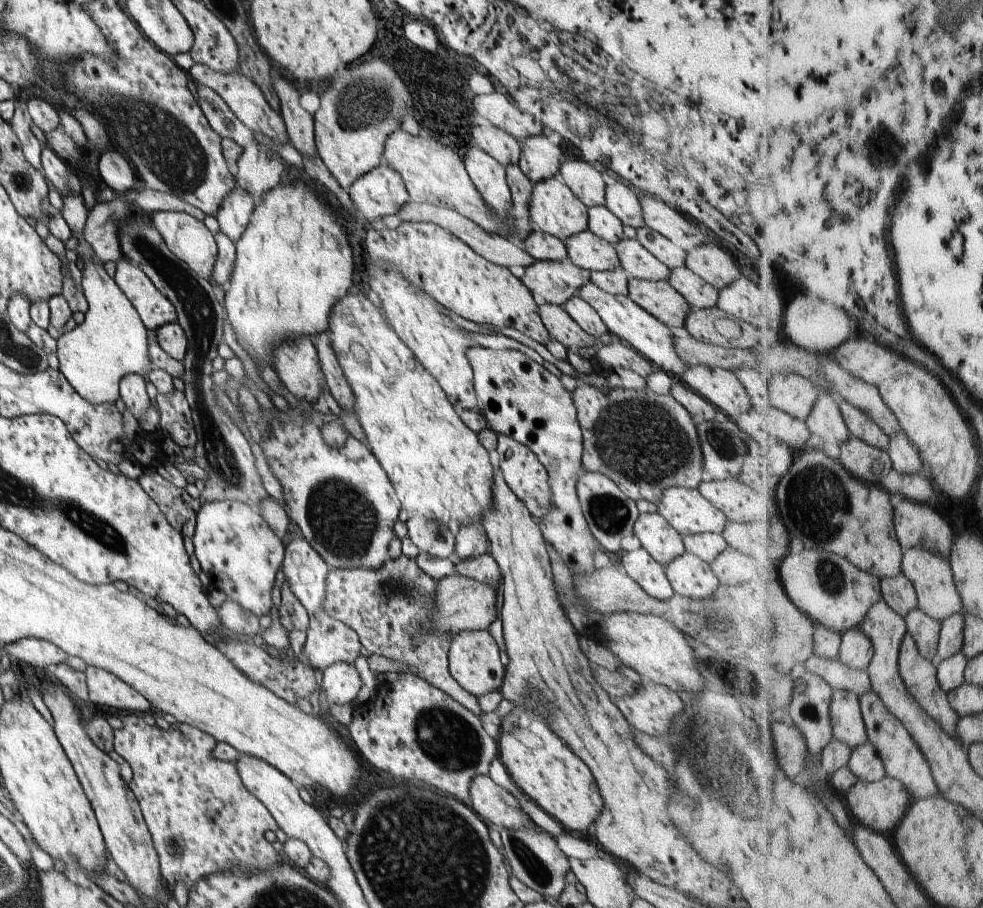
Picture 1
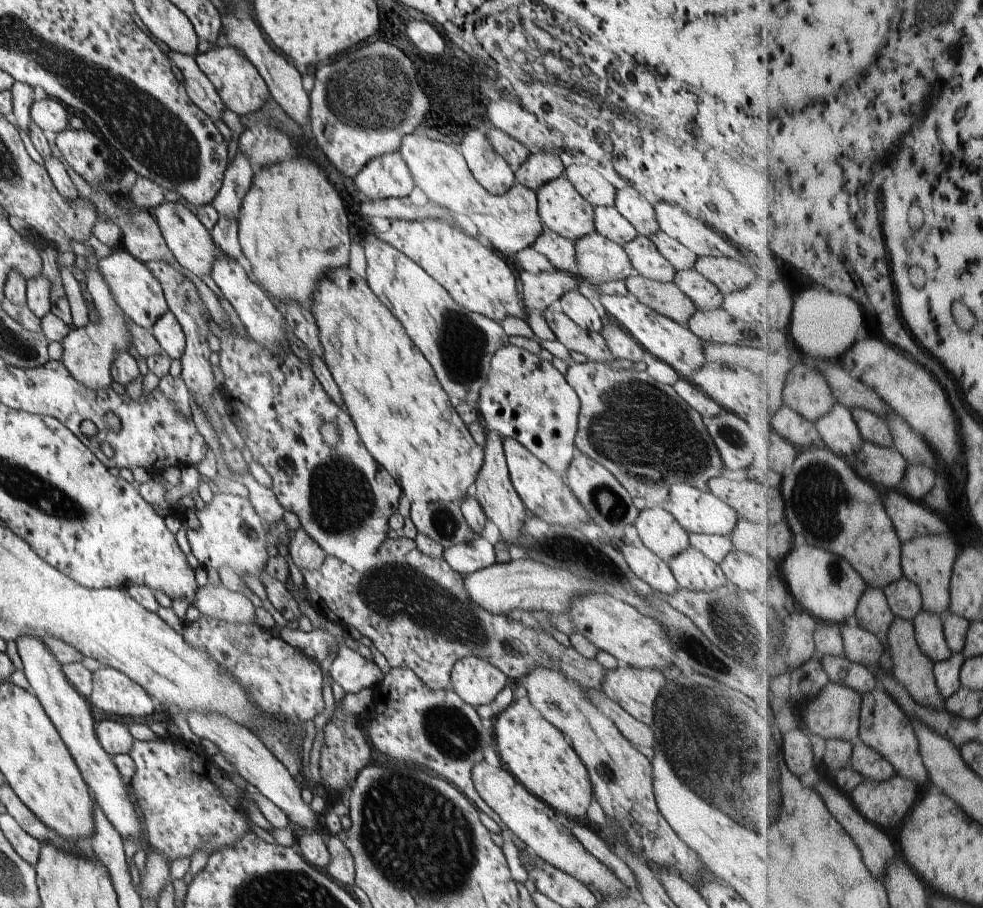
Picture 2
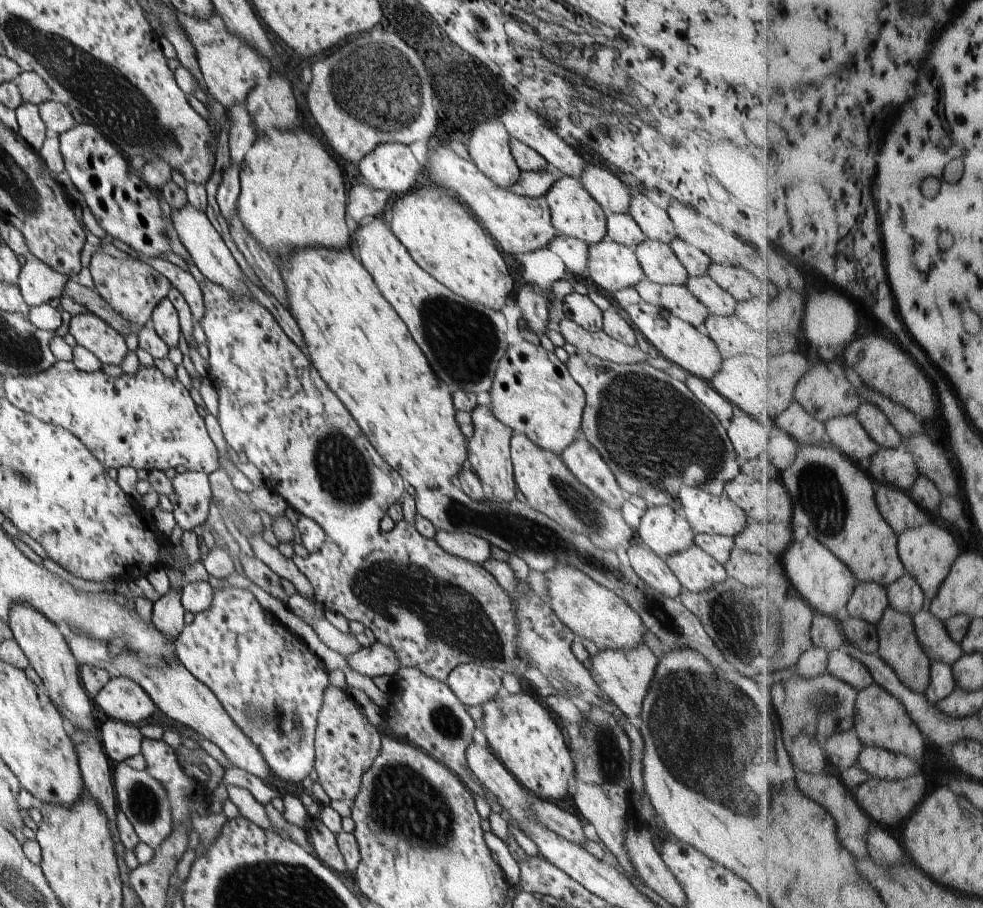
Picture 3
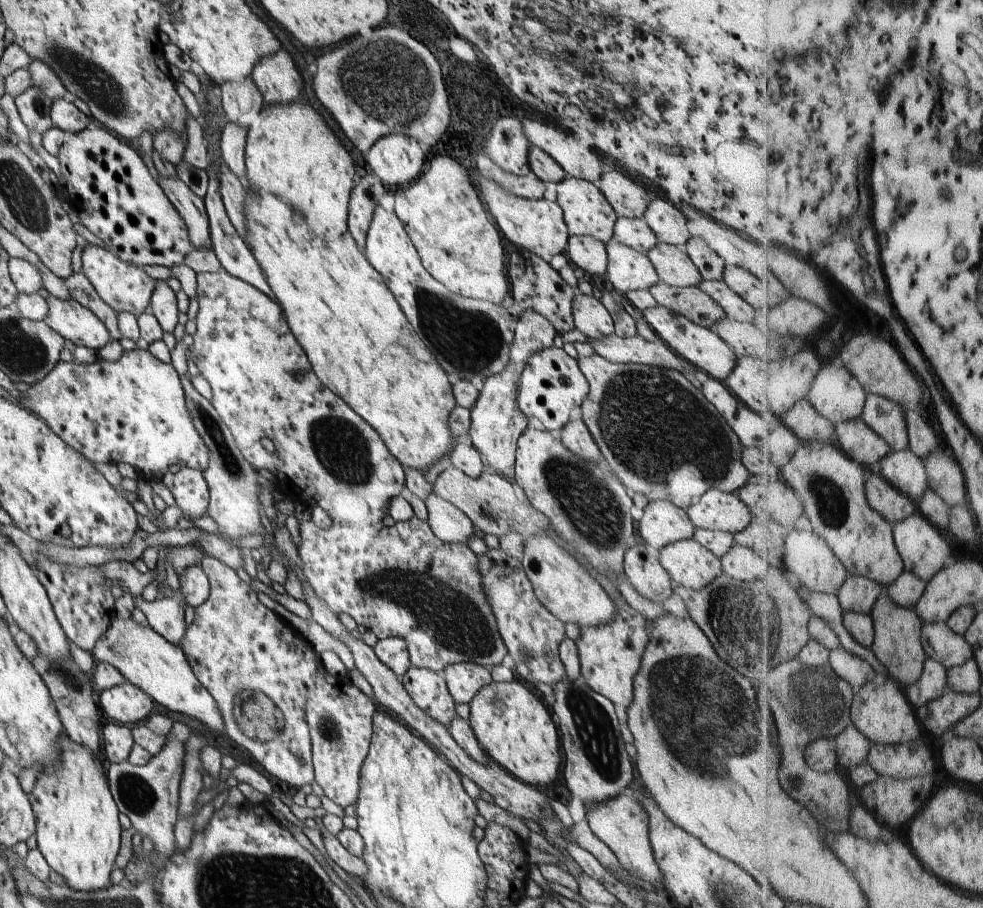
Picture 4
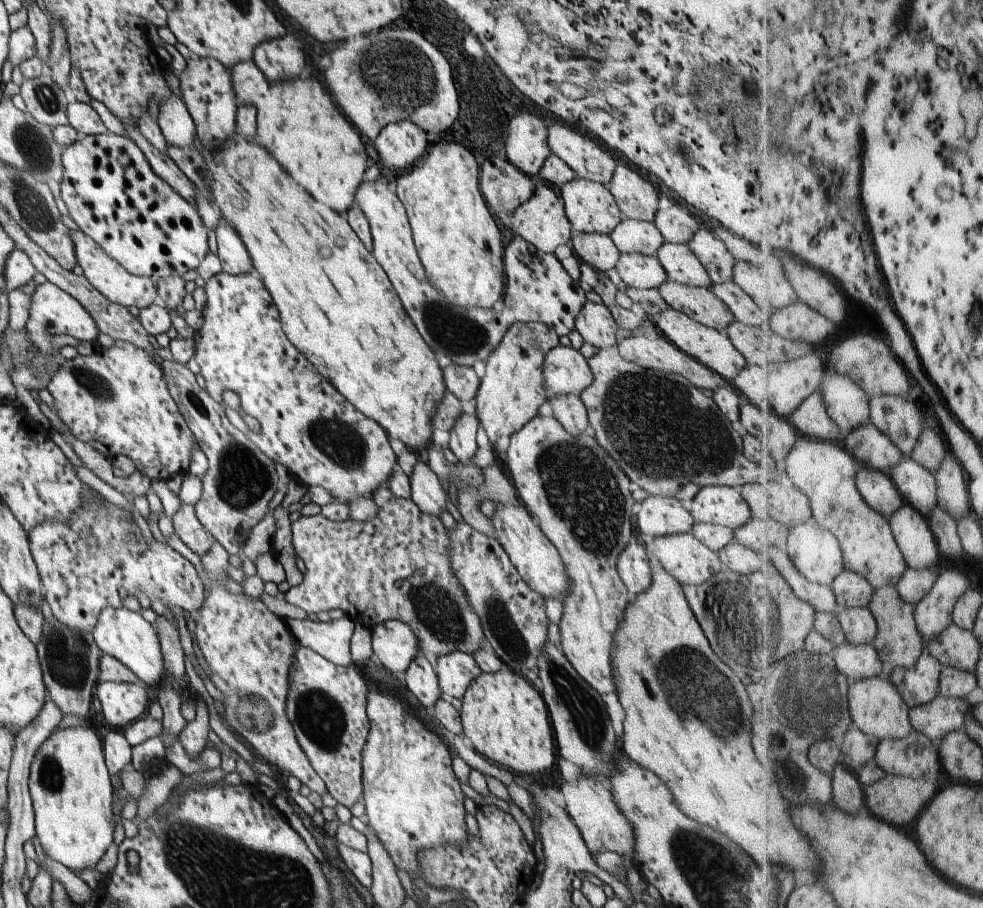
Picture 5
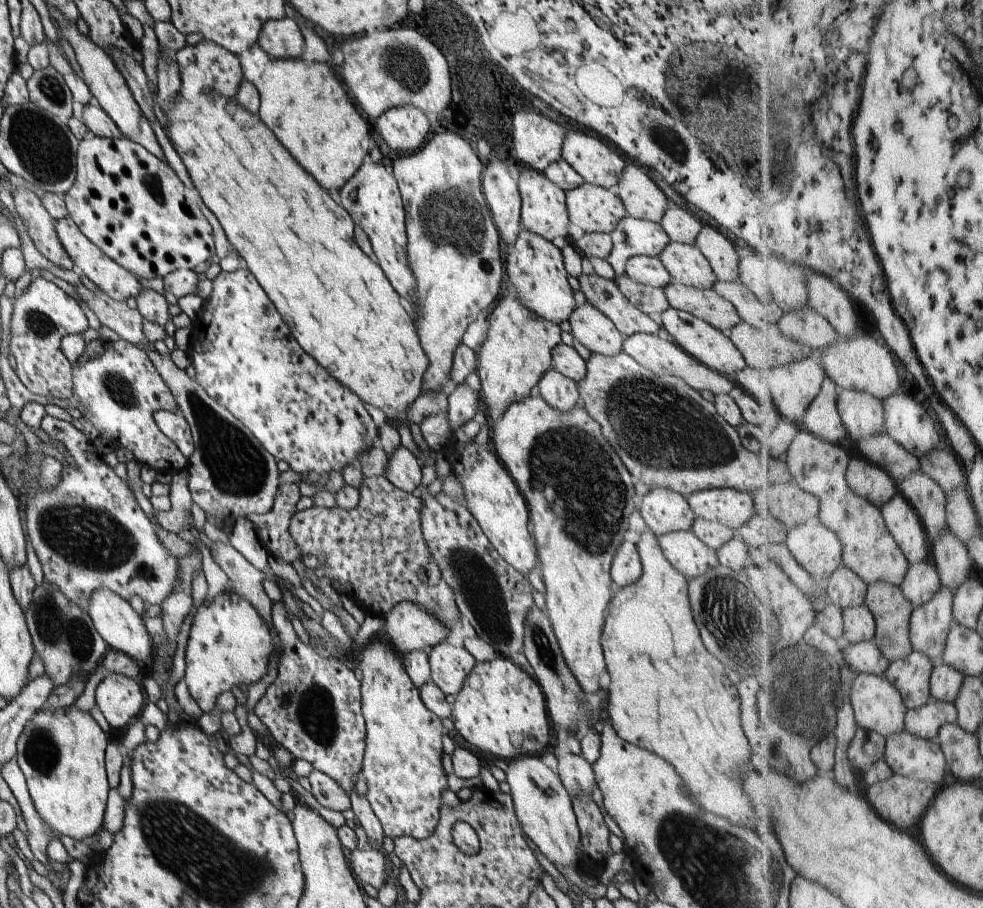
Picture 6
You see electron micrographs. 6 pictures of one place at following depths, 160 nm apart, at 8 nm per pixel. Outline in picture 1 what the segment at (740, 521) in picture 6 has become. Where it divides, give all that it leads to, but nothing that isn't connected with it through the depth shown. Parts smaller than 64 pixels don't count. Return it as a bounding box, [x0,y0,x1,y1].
[657,486,728,537]

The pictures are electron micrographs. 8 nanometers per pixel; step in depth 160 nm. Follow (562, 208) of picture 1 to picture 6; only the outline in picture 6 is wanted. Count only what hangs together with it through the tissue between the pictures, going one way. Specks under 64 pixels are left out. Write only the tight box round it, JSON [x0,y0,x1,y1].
[565,183,626,233]

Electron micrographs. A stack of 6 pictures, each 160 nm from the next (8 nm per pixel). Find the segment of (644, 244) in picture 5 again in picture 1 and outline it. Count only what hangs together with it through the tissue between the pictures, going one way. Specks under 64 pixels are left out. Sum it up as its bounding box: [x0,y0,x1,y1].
[587,204,625,245]

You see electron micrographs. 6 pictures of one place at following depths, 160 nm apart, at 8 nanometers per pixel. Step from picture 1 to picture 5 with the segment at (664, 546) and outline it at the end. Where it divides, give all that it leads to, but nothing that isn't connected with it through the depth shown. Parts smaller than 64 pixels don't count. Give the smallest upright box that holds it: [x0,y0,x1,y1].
[636,495,696,537]

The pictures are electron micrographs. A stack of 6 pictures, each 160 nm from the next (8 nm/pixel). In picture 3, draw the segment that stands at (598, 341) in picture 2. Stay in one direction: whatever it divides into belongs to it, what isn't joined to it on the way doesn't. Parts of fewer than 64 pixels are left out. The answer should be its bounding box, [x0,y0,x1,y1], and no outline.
[559,319,652,365]

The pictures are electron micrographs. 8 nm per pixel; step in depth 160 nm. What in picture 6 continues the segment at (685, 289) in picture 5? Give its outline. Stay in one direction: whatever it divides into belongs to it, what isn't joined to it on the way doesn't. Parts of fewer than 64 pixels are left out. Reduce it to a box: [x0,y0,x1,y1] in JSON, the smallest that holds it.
[663,282,741,333]

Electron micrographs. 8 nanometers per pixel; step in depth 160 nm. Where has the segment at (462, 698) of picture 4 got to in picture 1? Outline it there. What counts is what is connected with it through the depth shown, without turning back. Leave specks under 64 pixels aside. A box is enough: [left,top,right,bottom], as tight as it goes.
[449,630,505,699]

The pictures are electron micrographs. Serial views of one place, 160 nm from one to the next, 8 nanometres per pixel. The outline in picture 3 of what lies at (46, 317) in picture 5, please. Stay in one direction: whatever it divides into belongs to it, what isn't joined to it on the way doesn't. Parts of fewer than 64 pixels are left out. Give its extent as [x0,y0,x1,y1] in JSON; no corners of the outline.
[68,311,129,365]

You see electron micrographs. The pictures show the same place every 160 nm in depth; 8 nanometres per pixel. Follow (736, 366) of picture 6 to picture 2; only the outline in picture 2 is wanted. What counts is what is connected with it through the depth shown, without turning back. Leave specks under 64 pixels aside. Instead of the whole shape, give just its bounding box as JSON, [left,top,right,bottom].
[577,285,706,380]

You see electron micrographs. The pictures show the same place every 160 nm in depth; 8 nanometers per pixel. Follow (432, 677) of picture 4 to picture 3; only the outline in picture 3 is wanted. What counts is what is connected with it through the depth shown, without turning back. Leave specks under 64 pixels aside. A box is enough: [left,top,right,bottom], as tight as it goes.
[381,667,501,812]

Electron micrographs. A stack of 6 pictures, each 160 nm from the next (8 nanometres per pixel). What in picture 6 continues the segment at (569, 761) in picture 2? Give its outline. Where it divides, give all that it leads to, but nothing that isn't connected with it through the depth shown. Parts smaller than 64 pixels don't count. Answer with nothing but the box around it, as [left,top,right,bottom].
[451,655,550,762]

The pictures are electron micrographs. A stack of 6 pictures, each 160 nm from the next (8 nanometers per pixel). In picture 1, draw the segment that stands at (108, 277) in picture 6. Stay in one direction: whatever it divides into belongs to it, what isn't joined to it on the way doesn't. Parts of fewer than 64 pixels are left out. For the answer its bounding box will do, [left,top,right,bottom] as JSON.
[113,256,177,330]

